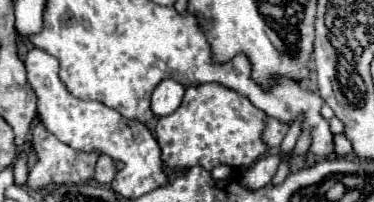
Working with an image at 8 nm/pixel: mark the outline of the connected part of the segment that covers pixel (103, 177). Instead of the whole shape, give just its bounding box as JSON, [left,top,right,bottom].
[94,155,116,183]

